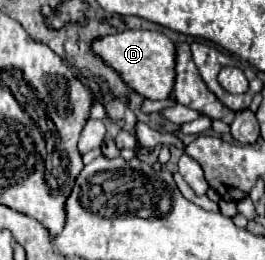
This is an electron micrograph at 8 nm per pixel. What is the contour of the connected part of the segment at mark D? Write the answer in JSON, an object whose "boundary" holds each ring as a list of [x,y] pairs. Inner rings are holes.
{"boundary":[[[123,30],[117,34],[99,36],[91,42],[91,52],[109,64],[133,92],[147,100],[165,100],[173,90],[175,44],[161,32]]]}

